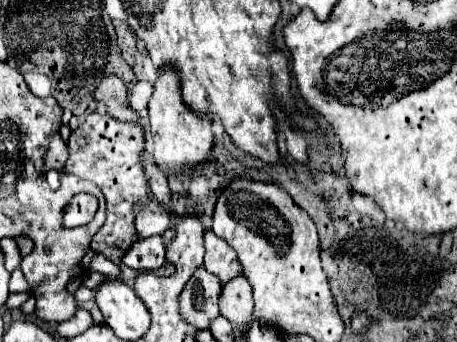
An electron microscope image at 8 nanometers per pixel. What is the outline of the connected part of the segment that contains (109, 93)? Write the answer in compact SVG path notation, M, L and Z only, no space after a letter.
M107 76L107 80L101 80L99 88L93 92L95 102L103 102L107 106L109 116L121 122L137 122L143 124L141 116L127 106L127 86L119 76Z

